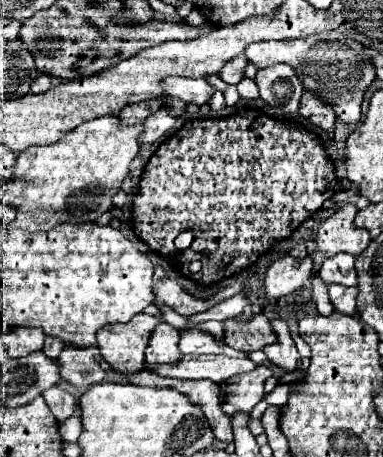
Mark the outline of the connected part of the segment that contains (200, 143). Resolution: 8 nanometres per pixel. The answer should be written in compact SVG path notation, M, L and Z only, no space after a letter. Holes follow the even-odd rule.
M242 109L224 119L186 121L172 139L158 147L138 183L138 193L132 203L132 227L152 251L172 259L178 267L192 263L192 259L184 257L186 253L198 255L194 259L198 259L200 269L190 279L198 285L214 285L250 267L276 241L290 237L334 191L334 165L314 133L304 131L296 123L274 121L268 115L260 115L258 109ZM182 231L194 233L188 251L174 247L174 239Z

